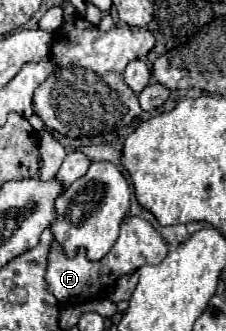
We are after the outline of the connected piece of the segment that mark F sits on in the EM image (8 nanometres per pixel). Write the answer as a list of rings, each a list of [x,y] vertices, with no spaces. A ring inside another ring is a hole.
[[[128,215],[120,223],[120,235],[114,247],[106,253],[100,261],[88,261],[86,249],[78,249],[76,257],[68,257],[64,253],[64,247],[58,241],[52,241],[50,245],[50,257],[48,257],[48,269],[46,269],[46,283],[48,291],[58,299],[58,303],[80,303],[92,297],[106,295],[112,291],[114,283],[128,275],[130,271],[140,269],[142,265],[158,265],[168,255],[168,243],[166,239],[146,221],[140,217]]]

